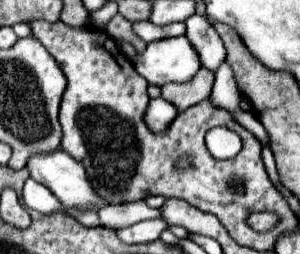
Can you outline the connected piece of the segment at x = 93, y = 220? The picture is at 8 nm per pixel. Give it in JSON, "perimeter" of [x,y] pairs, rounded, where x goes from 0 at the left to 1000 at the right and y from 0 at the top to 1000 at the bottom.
{"perimeter":[[[227,835],[233,850],[247,850],[267,882],[280,890],[333,890],[333,858],[320,835],[287,835],[287,843],[247,843],[247,835]]]}

